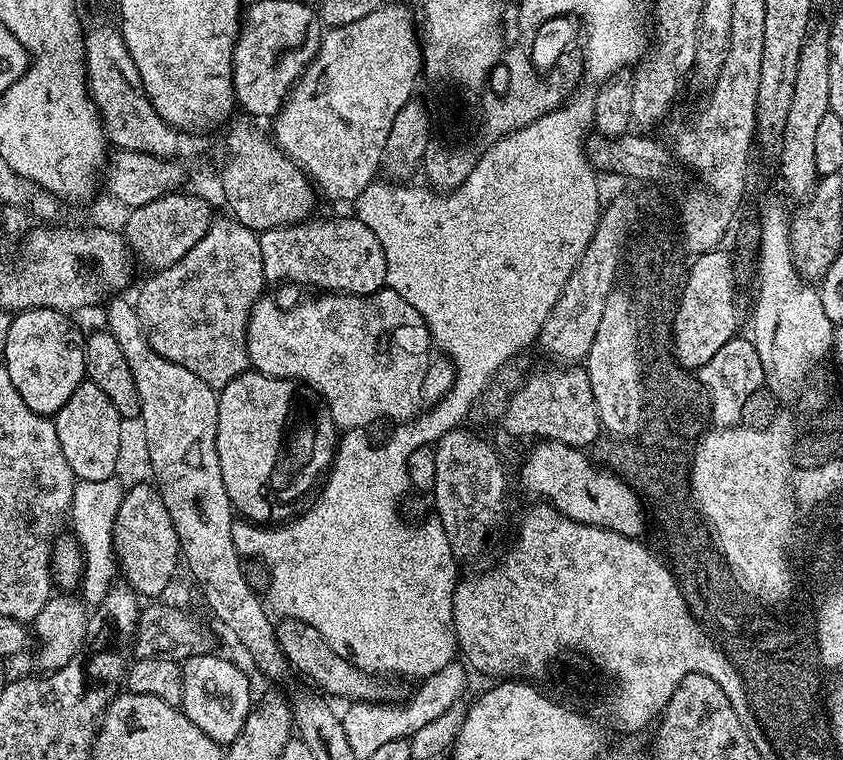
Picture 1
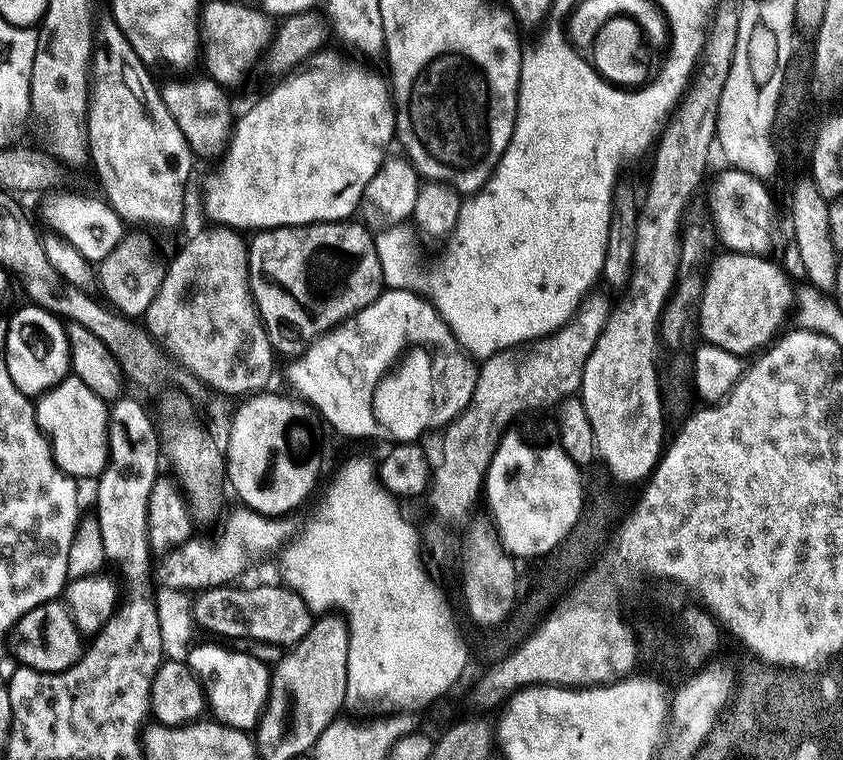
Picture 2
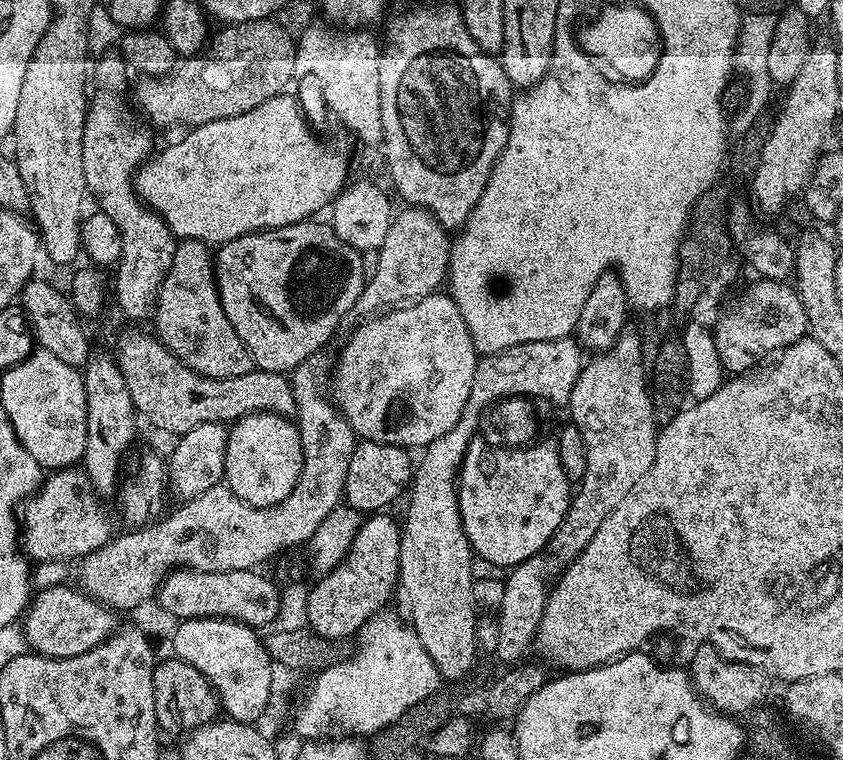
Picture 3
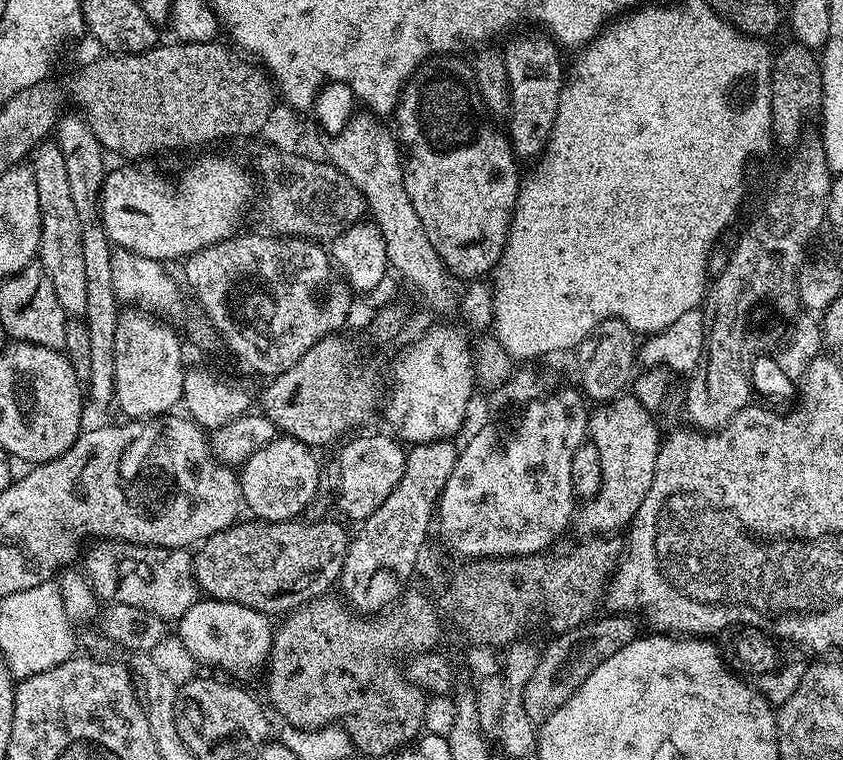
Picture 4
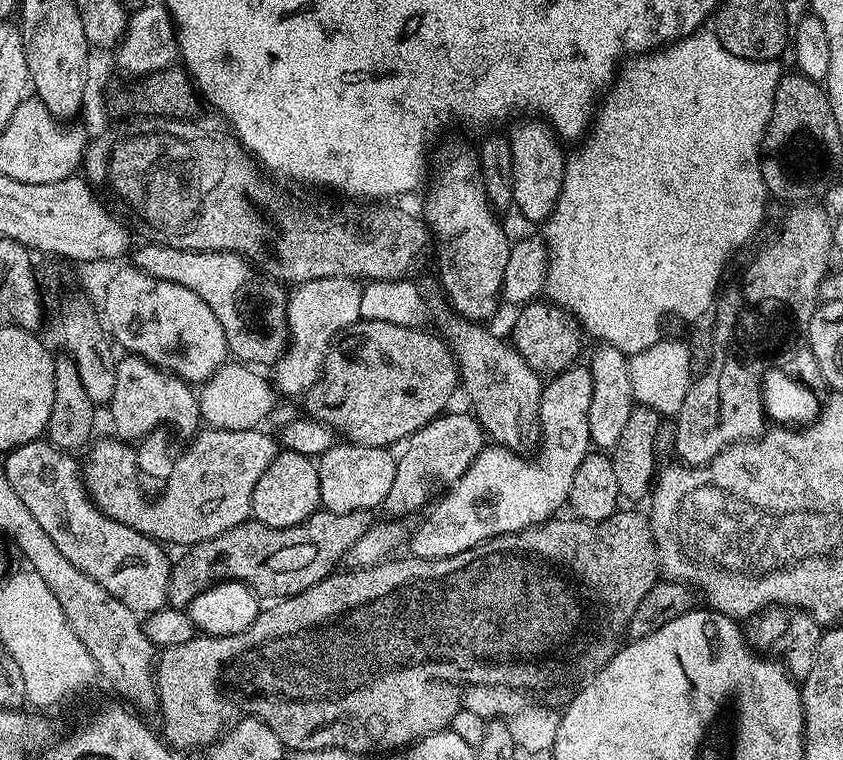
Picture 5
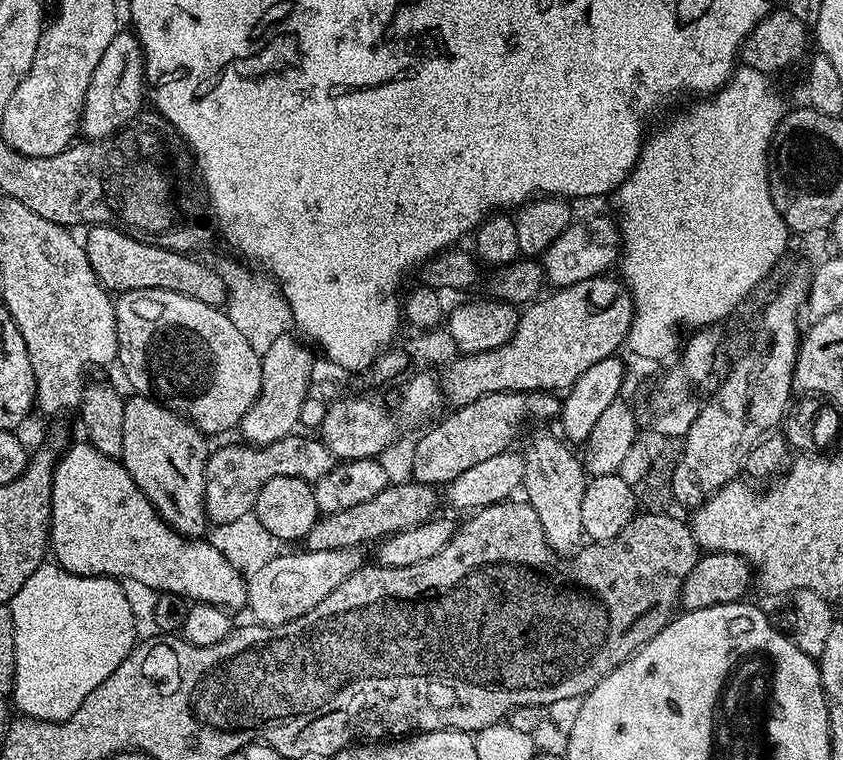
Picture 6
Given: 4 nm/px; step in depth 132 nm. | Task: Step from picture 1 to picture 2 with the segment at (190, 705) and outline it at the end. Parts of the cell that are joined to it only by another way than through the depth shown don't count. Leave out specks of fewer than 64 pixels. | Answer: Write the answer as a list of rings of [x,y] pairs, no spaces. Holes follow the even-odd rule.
[[[212,642],[216,644],[200,644],[189,647],[186,663],[192,669],[192,673],[197,676],[206,693],[206,704],[213,712],[215,719],[221,724],[238,728],[241,730],[255,729],[260,722],[260,716],[264,712],[264,706],[268,702],[268,681],[270,679],[269,665],[259,661],[256,657],[249,654],[237,652],[234,647],[227,646],[223,648],[223,643]]]

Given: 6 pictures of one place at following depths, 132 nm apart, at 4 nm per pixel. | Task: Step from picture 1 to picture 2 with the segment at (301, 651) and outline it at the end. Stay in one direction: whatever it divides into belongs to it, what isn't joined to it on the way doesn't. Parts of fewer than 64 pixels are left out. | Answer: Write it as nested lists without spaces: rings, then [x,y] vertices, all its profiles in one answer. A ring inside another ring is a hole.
[[[260,584],[257,588],[236,588],[237,586],[223,586],[215,588],[205,588],[195,597],[192,605],[192,614],[195,623],[213,632],[213,637],[230,636],[237,638],[240,636],[252,636],[262,642],[278,644],[281,646],[291,646],[296,644],[312,628],[314,613],[308,609],[306,602],[287,586],[275,588],[272,584]]]

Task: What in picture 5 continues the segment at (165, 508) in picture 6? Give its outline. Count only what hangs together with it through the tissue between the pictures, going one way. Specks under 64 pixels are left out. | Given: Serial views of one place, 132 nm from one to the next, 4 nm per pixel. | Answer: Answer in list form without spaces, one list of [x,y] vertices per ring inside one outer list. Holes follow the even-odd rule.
[[[131,354],[117,359],[114,367],[114,394],[110,401],[112,408],[112,424],[116,427],[115,435],[125,442],[143,441],[144,437],[163,429],[163,424],[169,424],[176,432],[181,432],[185,438],[191,438],[201,431],[197,393],[193,385],[173,376],[171,372],[162,372],[141,356]]]

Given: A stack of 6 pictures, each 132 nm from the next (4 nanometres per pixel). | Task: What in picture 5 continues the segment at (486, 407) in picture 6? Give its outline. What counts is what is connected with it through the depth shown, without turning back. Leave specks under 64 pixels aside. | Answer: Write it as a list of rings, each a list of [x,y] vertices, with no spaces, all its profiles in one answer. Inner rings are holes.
[[[468,410],[452,411],[445,411],[443,416],[431,420],[429,424],[422,426],[422,430],[403,441],[399,449],[401,452],[396,456],[394,486],[390,486],[390,494],[386,494],[382,505],[383,511],[389,512],[389,517],[404,518],[400,516],[408,516],[420,507],[423,509],[433,497],[462,478],[470,462],[474,462],[474,458],[478,458],[478,454],[486,446],[484,429],[480,427],[475,415]]]

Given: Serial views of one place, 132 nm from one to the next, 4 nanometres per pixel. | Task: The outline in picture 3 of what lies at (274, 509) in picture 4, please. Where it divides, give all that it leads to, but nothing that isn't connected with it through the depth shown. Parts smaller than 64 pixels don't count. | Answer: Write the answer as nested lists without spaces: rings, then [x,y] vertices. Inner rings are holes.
[[[255,412],[231,425],[225,450],[224,480],[252,507],[280,505],[294,490],[303,470],[302,442],[297,425],[273,412]]]

